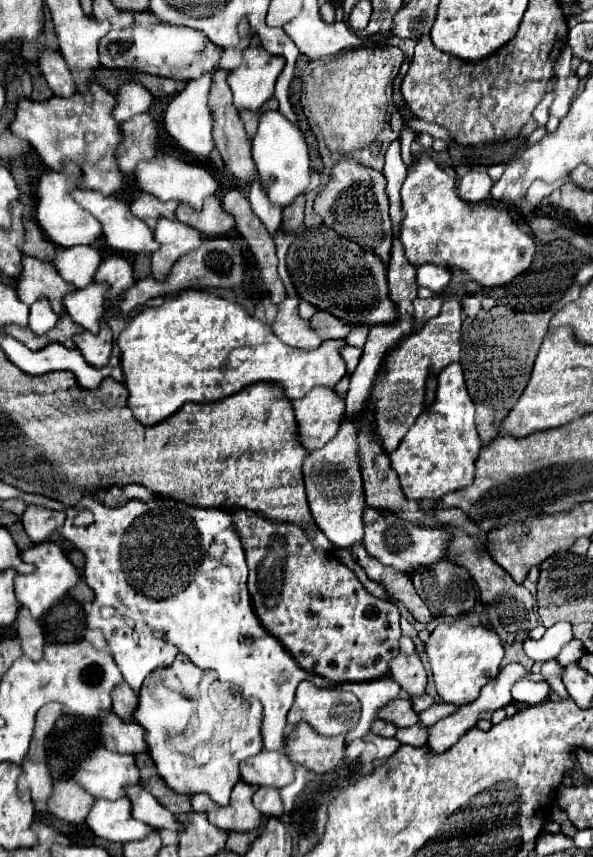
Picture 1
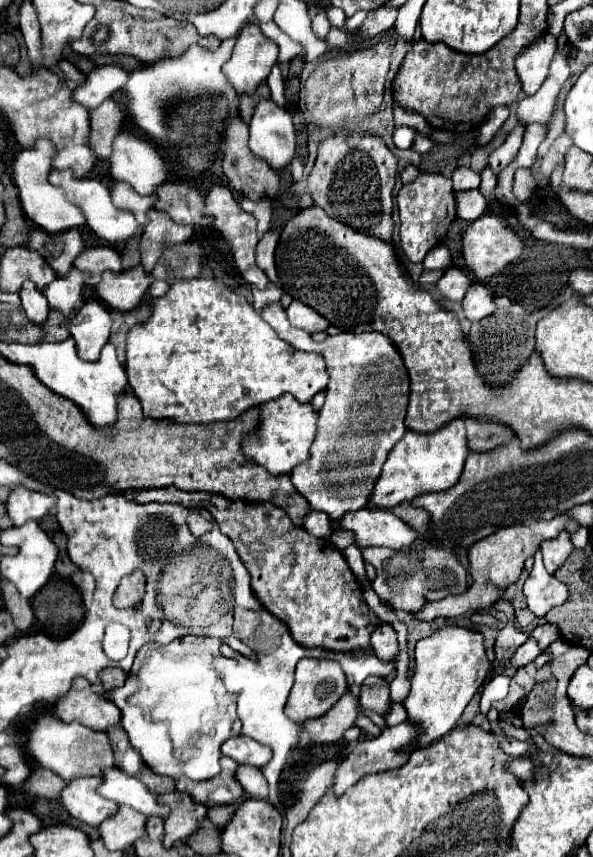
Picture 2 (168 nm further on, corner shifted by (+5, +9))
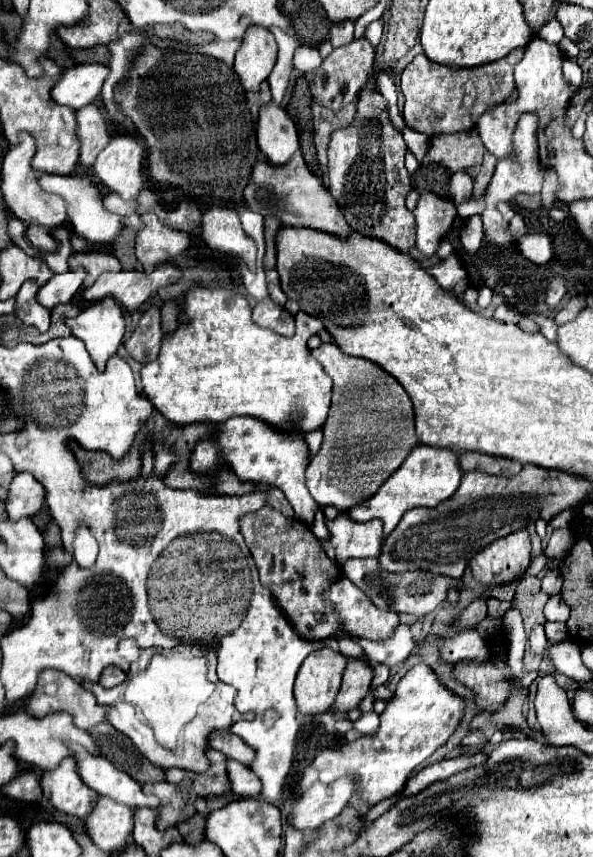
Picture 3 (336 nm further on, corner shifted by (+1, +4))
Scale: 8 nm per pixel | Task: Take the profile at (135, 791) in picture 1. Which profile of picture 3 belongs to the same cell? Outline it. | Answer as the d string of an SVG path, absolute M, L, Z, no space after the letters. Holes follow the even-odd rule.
M77 755L75 761L77 761L83 783L89 785L99 795L111 797L117 803L133 807L133 809L135 807L149 807L149 809L159 807L159 799L155 795L145 795L137 781L133 781L127 773L117 769L105 757Z

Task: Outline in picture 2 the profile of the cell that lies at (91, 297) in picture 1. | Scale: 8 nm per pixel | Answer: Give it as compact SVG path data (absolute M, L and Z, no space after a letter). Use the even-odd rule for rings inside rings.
M75 268L67 276L55 278L43 290L49 306L55 310L61 310L63 314L71 314L81 302L81 290L83 290L85 278L87 278L85 272L75 270Z

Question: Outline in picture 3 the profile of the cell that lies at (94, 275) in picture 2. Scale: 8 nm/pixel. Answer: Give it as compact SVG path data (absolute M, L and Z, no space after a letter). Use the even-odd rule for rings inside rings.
M73 253L69 257L69 267L71 269L79 269L83 267L87 271L87 277L85 277L85 287L91 287L97 277L101 273L107 273L107 271L121 271L121 263L115 255L109 255L109 253Z

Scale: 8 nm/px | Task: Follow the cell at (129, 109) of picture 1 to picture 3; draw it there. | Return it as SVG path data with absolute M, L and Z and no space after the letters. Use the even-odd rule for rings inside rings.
M93 63L93 65L77 65L63 71L63 77L53 87L51 97L59 105L67 105L71 109L81 109L93 103L101 95L101 85L109 77L109 67Z

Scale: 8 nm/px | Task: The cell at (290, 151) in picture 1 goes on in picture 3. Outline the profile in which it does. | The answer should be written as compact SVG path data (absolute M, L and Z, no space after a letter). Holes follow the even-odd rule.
M265 103L259 109L257 121L257 145L265 159L275 165L285 165L299 149L297 127L287 111L275 103Z

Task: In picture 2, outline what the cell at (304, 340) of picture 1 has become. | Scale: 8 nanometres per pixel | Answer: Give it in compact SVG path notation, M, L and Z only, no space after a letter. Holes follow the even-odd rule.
M279 302L267 304L261 316L293 348L317 352L325 358L329 372L327 398L319 412L311 458L295 468L293 486L311 504L311 508L325 512L339 522L343 514L367 506L373 486L381 474L381 466L393 446L407 432L403 420L409 402L409 376L403 366L403 358L393 342L379 332L341 332L325 342L313 342L309 332L289 324Z

